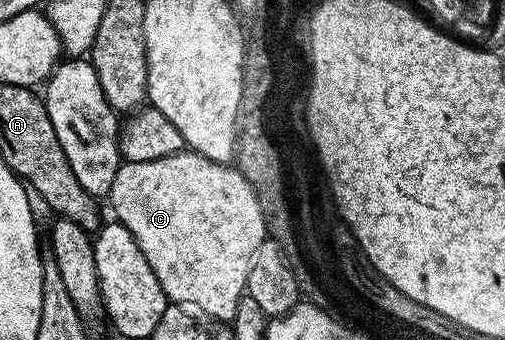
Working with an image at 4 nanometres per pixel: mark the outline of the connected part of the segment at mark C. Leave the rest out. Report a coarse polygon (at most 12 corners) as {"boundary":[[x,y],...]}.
{"boundary":[[193,152],[123,161],[113,217],[171,303],[233,323],[268,238]]}

